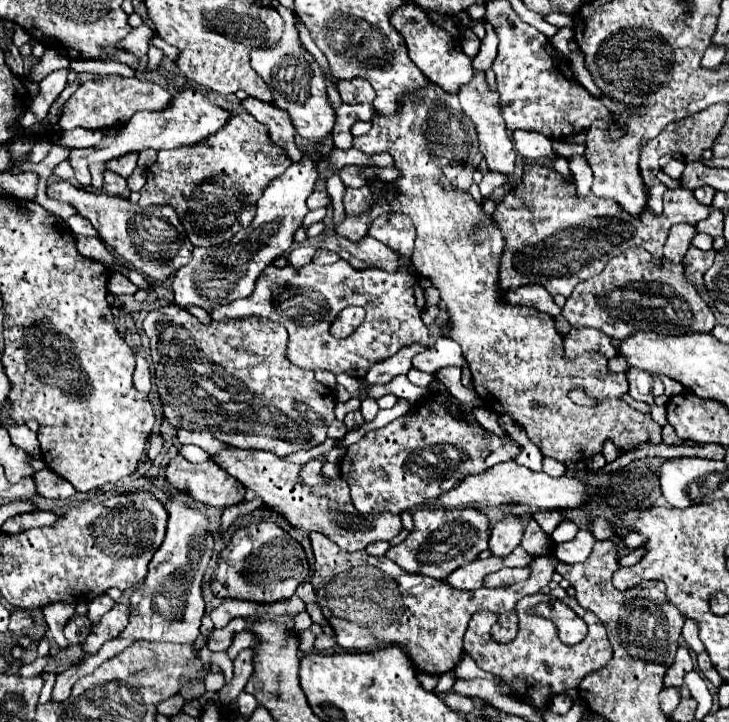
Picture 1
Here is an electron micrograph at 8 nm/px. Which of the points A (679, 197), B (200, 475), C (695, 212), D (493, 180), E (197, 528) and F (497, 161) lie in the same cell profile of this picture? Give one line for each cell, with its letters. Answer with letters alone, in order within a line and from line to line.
A C
B
D
E
F

